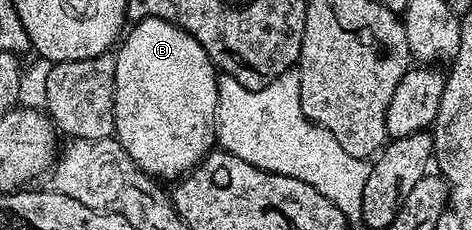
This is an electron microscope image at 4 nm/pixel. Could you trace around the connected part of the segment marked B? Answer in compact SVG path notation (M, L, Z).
M143 18L131 28L115 51L114 137L153 179L179 180L217 145L218 71L198 40L166 20Z

